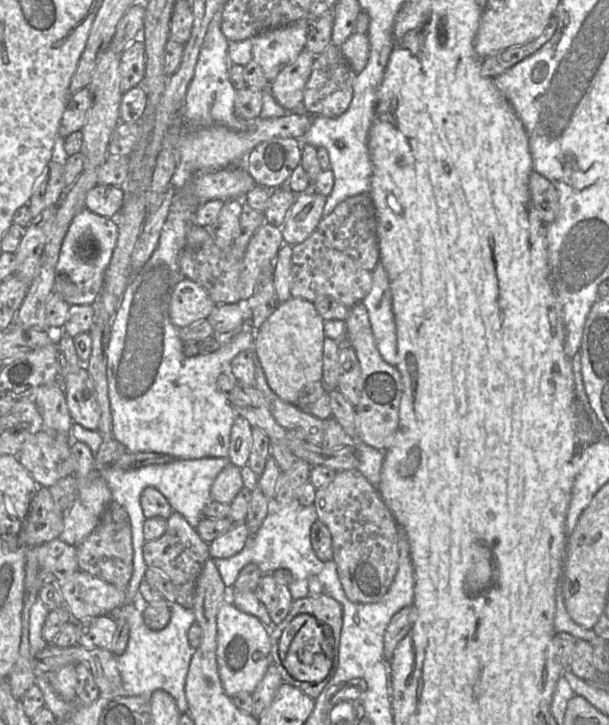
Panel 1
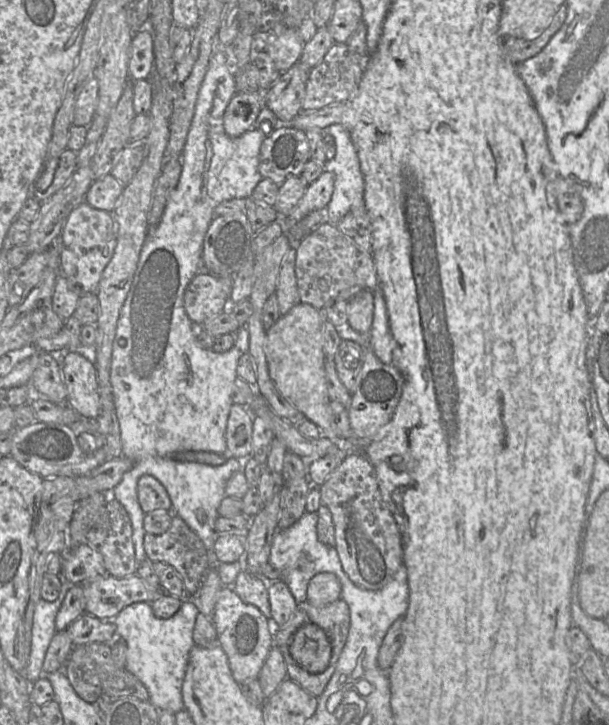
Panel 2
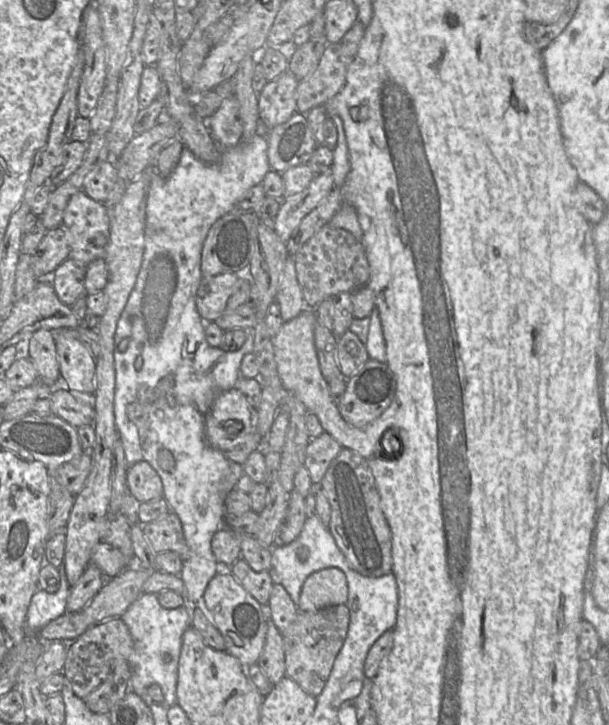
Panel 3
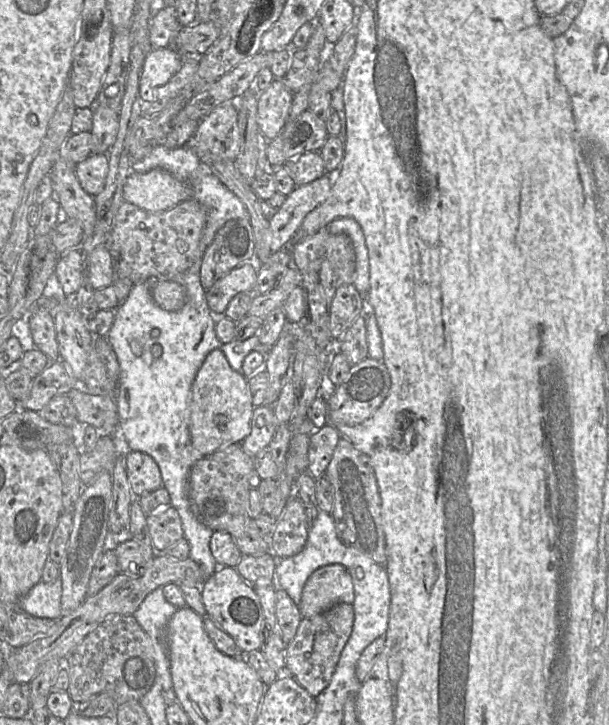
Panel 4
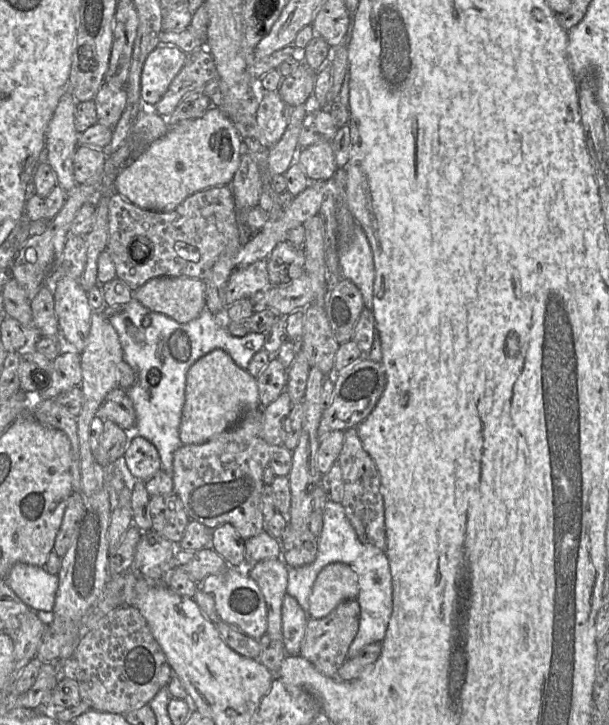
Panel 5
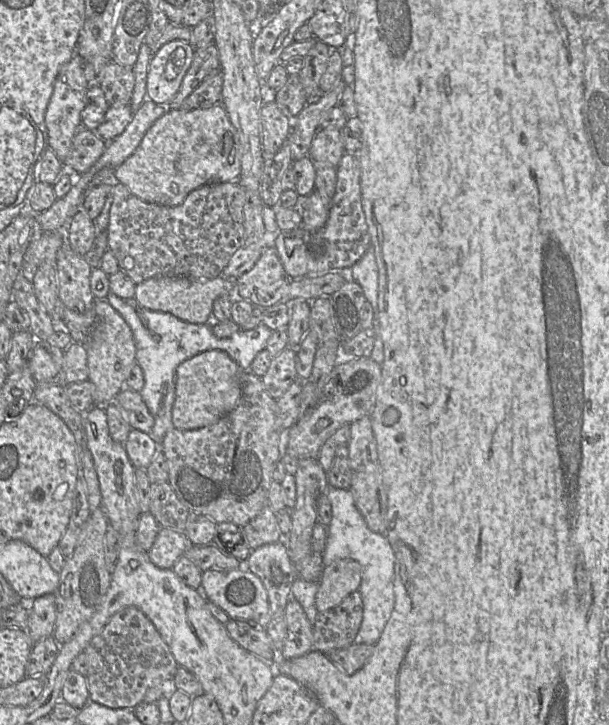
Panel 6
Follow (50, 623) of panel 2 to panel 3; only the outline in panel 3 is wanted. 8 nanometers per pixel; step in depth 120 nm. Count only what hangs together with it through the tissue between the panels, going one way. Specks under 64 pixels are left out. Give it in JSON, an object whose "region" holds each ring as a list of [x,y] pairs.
{"region":[[[64,562],[57,568],[60,574],[60,587],[56,593],[37,590],[29,603],[25,619],[25,637],[37,636],[50,621],[67,612],[66,603],[71,586],[68,583]]]}

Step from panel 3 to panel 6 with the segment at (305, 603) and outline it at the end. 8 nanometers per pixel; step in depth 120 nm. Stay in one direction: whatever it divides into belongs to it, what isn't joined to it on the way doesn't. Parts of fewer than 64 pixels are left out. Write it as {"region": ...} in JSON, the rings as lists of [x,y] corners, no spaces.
{"region":[[[339,559],[325,566],[316,593],[315,605],[322,613],[339,605],[349,594],[359,590],[361,567],[351,559]]]}

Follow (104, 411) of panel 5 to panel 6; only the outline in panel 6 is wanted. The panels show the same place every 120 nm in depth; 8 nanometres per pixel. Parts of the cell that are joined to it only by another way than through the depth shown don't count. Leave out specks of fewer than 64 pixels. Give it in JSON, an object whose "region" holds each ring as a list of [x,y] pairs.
{"region":[[[123,388],[113,401],[125,412],[125,419],[130,424],[131,429],[151,433],[155,420],[143,401],[140,392]]]}

